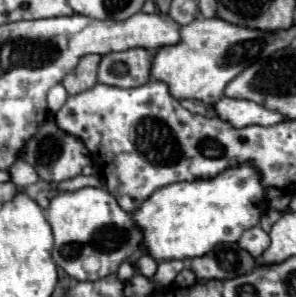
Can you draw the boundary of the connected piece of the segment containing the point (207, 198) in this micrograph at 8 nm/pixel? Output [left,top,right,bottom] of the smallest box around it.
[132,163,266,261]

